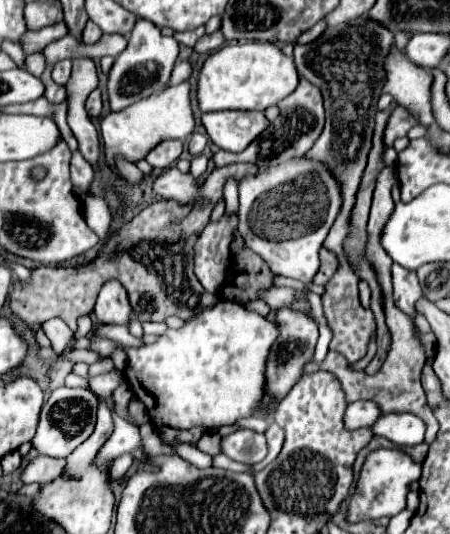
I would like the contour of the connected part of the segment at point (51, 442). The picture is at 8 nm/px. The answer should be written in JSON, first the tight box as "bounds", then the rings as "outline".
{"bounds":[31,387,97,457],"outline":[[[69,387],[55,389],[41,409],[37,433],[31,441],[33,447],[37,449],[39,455],[47,457],[71,455],[93,433],[95,413],[97,413],[97,397],[89,389],[69,389]]]}

